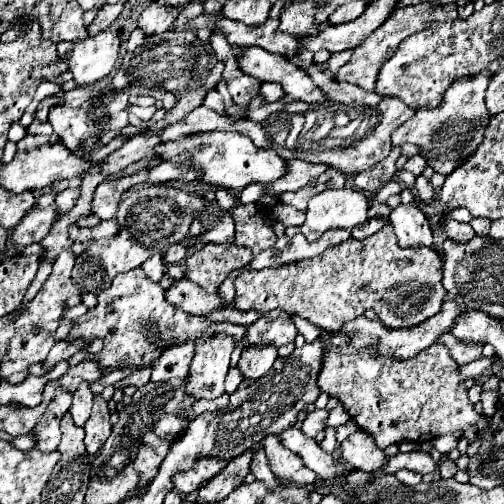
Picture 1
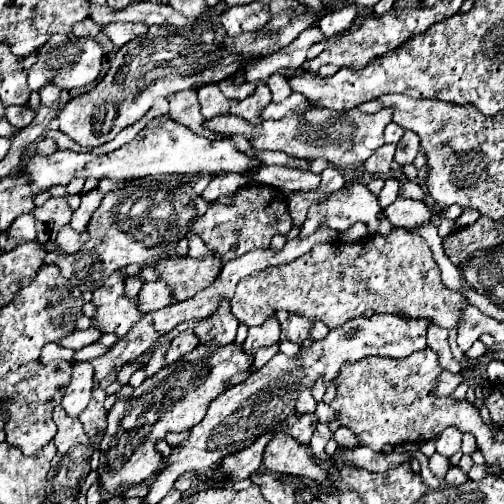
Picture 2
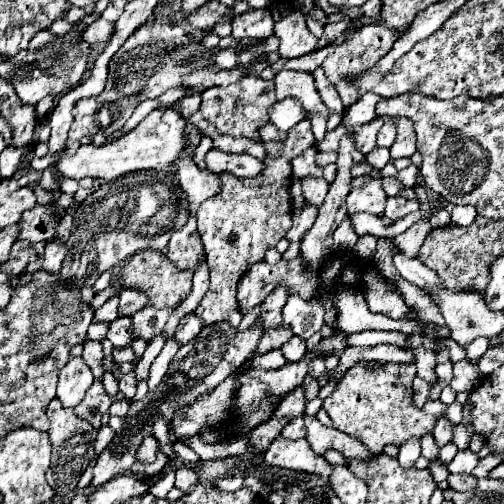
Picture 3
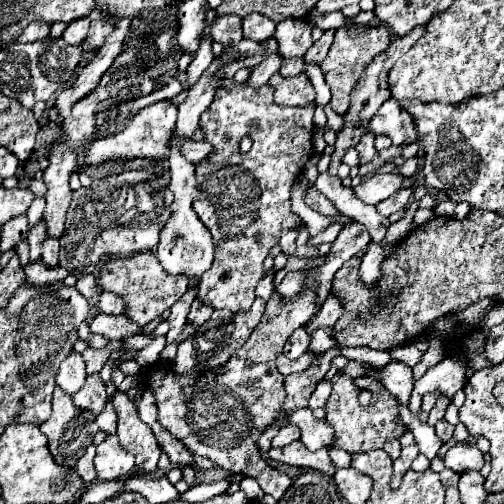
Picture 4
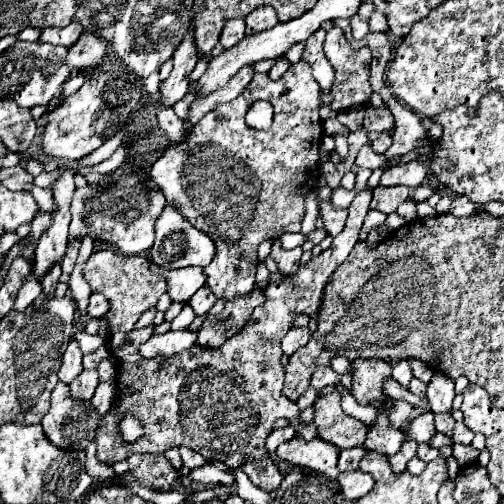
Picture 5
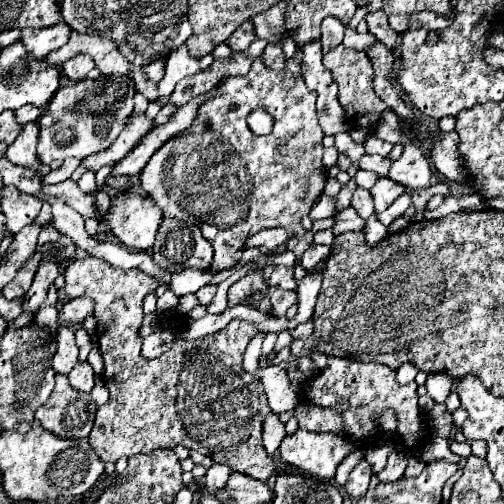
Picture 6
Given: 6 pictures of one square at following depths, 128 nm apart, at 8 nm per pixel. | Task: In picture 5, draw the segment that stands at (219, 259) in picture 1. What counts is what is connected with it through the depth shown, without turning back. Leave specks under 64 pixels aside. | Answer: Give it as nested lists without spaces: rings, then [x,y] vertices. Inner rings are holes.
[[[366,188],[358,192],[348,208],[350,214],[346,226],[334,238],[332,246],[310,264],[302,264],[286,282],[270,282],[264,290],[266,302],[256,308],[252,320],[244,326],[244,332],[228,340],[224,348],[216,348],[216,352],[204,352],[204,348],[192,346],[168,358],[142,358],[136,346],[126,344],[126,336],[140,318],[140,272],[150,272],[150,260],[146,256],[124,256],[108,250],[92,254],[84,266],[84,278],[92,292],[100,292],[110,300],[110,312],[106,316],[110,320],[108,344],[114,348],[112,354],[118,360],[118,400],[116,406],[104,414],[104,424],[96,434],[98,458],[104,464],[112,464],[126,460],[132,452],[164,454],[168,448],[186,446],[200,452],[204,458],[220,460],[230,468],[246,472],[252,484],[266,492],[278,490],[284,476],[274,466],[266,450],[266,438],[274,422],[278,418],[286,418],[300,438],[308,442],[318,438],[316,424],[304,426],[300,422],[300,408],[282,393],[286,370],[280,362],[280,340],[294,326],[298,314],[314,316],[318,312],[328,278],[358,242],[358,232],[370,210],[370,200],[372,190]],[[124,412],[132,412],[144,424],[146,434],[136,444],[120,444],[118,422]]]

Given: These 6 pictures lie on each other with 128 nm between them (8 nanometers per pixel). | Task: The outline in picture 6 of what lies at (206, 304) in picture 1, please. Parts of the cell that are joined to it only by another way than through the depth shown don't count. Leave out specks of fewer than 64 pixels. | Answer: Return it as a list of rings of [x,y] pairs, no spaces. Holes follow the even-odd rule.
[[[74,298],[66,302],[66,306],[60,312],[60,322],[62,324],[80,324],[88,316],[94,314],[94,302],[90,298]]]

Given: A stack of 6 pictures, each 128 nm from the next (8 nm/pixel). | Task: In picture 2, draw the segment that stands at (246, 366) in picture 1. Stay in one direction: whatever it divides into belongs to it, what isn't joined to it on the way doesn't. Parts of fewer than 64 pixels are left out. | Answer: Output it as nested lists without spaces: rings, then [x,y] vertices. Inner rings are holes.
[[[270,316],[260,328],[248,330],[248,338],[242,344],[242,350],[248,354],[256,354],[260,348],[268,348],[276,344],[278,338],[280,338],[280,324],[276,324],[276,320],[272,320]]]

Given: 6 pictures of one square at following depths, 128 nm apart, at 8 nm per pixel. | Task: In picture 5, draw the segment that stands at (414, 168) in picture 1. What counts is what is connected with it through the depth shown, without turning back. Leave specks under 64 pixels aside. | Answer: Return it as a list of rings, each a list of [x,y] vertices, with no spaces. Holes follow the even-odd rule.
[[[382,104],[380,108],[368,106],[364,126],[368,132],[386,132],[386,130],[394,128],[394,116],[386,104]]]

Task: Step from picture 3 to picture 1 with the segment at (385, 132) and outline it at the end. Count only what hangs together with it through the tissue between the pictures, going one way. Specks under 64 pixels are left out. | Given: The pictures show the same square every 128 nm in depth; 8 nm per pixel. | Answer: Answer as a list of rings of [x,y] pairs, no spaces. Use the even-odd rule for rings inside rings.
[[[480,72],[476,76],[464,76],[452,82],[452,86],[444,92],[440,106],[418,108],[418,114],[392,134],[392,144],[394,146],[402,146],[406,142],[416,144],[420,148],[420,156],[428,160],[428,166],[434,172],[448,176],[448,172],[462,166],[470,156],[474,156],[482,142],[484,128],[492,118],[484,104],[484,94],[488,90],[488,82],[492,76],[494,76],[492,72]]]

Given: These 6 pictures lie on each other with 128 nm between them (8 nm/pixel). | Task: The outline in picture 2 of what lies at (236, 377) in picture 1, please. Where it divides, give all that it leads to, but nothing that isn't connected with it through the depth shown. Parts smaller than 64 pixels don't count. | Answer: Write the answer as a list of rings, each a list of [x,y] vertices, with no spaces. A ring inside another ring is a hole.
[[[279,343],[273,344],[268,348],[261,348],[256,352],[252,366],[250,368],[251,372],[259,370],[262,368],[273,356],[279,352]]]

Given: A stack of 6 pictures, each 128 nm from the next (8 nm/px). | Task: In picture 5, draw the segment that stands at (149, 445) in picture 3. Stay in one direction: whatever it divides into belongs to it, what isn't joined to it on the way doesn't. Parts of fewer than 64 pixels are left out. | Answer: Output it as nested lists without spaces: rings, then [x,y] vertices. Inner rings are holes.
[[[124,414],[118,428],[120,428],[122,440],[126,442],[135,441],[144,434],[141,422],[131,414]],[[132,454],[128,458],[130,474],[142,486],[152,486],[154,490],[166,492],[172,490],[178,482],[178,472],[168,464],[168,460],[160,454]]]

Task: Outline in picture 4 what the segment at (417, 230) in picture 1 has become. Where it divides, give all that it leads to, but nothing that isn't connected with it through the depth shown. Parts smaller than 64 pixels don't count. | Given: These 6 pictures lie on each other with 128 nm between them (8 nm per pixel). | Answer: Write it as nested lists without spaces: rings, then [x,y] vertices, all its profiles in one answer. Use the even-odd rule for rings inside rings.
[[[398,190],[398,192],[394,192],[388,200],[380,202],[376,208],[378,208],[378,212],[380,212],[382,216],[390,216],[392,212],[404,210],[404,208],[408,206],[410,198],[412,198],[412,190]]]

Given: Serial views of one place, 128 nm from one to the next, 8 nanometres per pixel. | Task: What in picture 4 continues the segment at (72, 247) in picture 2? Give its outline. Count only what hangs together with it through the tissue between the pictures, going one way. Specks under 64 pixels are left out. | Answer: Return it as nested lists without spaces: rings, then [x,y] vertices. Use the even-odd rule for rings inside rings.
[[[44,262],[28,264],[28,268],[24,268],[24,272],[26,272],[28,282],[36,284],[36,286],[46,286],[46,284],[62,282],[69,275],[66,269],[48,268]]]

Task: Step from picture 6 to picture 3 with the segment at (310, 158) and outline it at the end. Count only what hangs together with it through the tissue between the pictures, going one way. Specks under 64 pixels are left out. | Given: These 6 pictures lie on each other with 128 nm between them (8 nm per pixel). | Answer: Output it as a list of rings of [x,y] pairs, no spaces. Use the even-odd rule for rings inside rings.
[[[248,76],[242,78],[236,84],[230,84],[226,88],[220,86],[212,86],[206,88],[202,92],[202,116],[216,126],[216,130],[220,134],[228,134],[234,138],[252,138],[252,140],[260,140],[258,138],[258,130],[268,122],[268,114],[266,108],[272,106],[274,102],[274,82],[270,80],[262,80],[260,76]],[[304,120],[288,134],[288,138],[282,144],[278,144],[278,142],[264,144],[264,148],[268,150],[268,158],[264,160],[264,166],[266,166],[264,176],[258,176],[256,180],[240,180],[232,174],[220,174],[222,192],[200,204],[196,218],[198,218],[198,232],[202,236],[204,252],[208,258],[208,268],[210,268],[210,288],[208,288],[204,300],[200,302],[200,306],[194,310],[194,314],[204,322],[204,326],[212,326],[218,322],[230,322],[232,328],[238,328],[242,316],[240,316],[240,310],[236,308],[236,284],[238,284],[240,276],[244,276],[244,264],[252,266],[254,262],[264,260],[264,252],[268,248],[276,246],[278,240],[284,238],[286,232],[290,230],[290,226],[292,226],[292,202],[290,202],[290,192],[288,192],[290,180],[292,180],[290,160],[294,156],[302,154],[312,144],[314,144],[314,134],[310,130],[310,120]]]

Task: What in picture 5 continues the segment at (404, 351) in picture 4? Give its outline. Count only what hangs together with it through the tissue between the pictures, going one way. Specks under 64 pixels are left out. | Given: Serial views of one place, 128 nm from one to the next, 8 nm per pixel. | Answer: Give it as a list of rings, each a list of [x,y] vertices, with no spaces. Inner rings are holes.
[[[410,358],[410,368],[412,368],[414,378],[420,378],[420,380],[426,382],[426,384],[430,382],[430,378],[432,378],[432,374],[434,374],[432,366],[426,364],[424,360],[418,360],[418,358]]]

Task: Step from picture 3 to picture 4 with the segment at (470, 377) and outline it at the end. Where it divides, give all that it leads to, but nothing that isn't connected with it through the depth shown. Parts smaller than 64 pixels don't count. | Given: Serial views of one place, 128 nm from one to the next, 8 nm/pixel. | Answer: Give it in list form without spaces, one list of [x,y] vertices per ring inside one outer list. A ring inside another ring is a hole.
[[[466,356],[444,358],[440,364],[430,368],[420,380],[416,380],[414,392],[410,398],[410,410],[418,416],[422,396],[428,392],[434,392],[436,388],[442,388],[442,392],[448,398],[452,398],[458,390],[462,390],[466,386],[466,372],[468,372]]]

